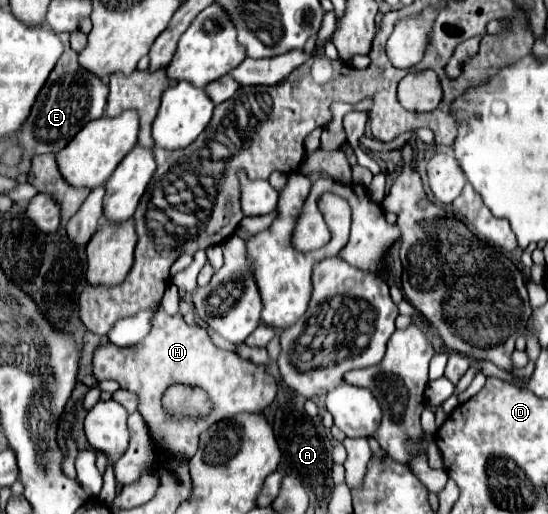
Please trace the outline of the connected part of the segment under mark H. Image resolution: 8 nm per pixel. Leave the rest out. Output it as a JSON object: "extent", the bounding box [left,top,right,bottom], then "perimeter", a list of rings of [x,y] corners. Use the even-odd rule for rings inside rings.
{"extent":[93,309,277,459],"perimeter":[[[159,309],[151,319],[151,331],[135,345],[117,347],[113,343],[99,345],[93,351],[93,377],[97,381],[113,379],[123,389],[139,397],[139,413],[143,415],[153,437],[157,453],[191,459],[197,449],[199,433],[211,423],[233,417],[235,413],[261,413],[277,395],[277,381],[265,371],[263,365],[249,363],[231,351],[215,347],[205,329],[185,323],[181,315],[167,315]],[[171,385],[199,387],[207,393],[213,409],[207,417],[175,419],[163,411],[163,393]]]}

